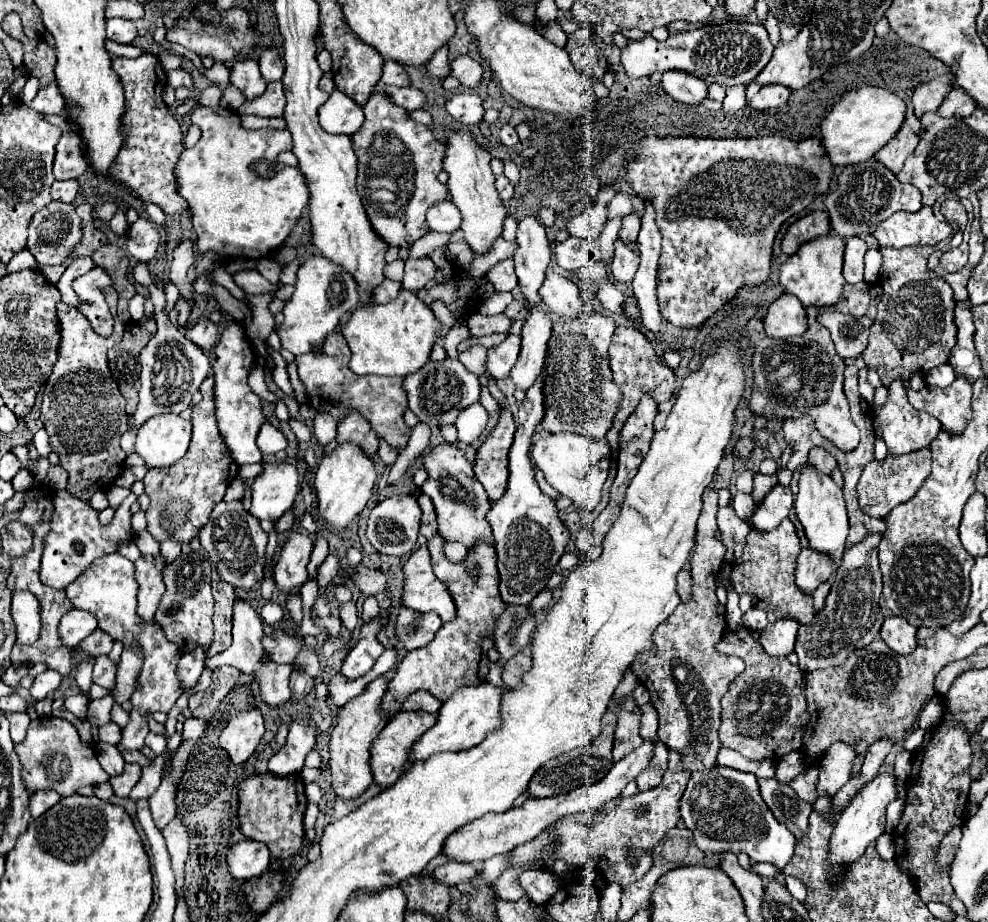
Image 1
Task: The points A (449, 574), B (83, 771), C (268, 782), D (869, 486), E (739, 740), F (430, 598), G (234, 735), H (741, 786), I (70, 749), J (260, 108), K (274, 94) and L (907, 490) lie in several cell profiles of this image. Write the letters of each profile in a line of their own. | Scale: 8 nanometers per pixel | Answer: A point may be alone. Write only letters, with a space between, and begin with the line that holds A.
A
B I
C
D L
E
F
G
H
J K

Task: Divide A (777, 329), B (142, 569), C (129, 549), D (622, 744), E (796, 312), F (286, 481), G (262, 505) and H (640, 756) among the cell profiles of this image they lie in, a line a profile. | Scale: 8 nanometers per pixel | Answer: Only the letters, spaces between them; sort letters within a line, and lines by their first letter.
A E
B
C
D
F G
H

